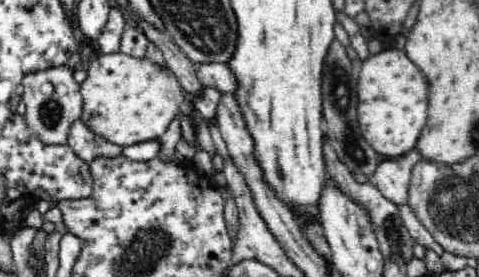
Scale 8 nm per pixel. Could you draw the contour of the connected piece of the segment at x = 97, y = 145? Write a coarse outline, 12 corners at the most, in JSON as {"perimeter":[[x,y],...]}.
{"perimeter":[[80,119],[71,124],[68,146],[88,164],[124,155]]}

